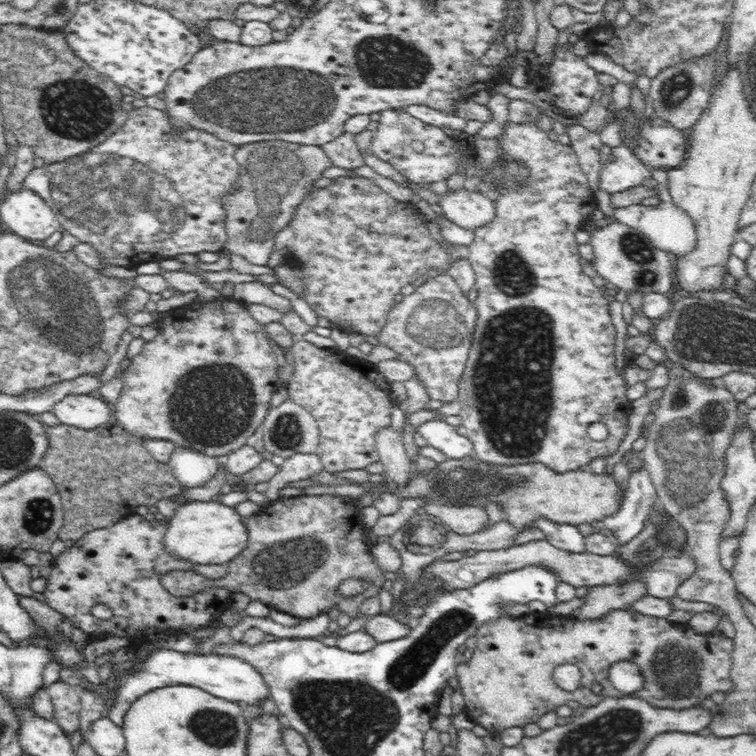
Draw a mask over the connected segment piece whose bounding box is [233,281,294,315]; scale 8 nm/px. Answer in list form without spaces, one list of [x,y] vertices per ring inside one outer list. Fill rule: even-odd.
[[[256,281],[238,283],[234,288],[233,299],[242,302],[244,306],[250,304],[262,304],[273,310],[278,310],[282,315],[294,312],[291,301],[281,296],[281,292],[256,283]]]

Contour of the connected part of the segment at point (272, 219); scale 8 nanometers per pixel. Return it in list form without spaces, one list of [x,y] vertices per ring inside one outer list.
[[[264,140],[238,146],[236,160],[241,164],[240,188],[234,195],[222,198],[226,208],[226,244],[223,248],[232,254],[240,254],[258,266],[266,265],[274,248],[274,238],[278,231],[290,223],[294,206],[308,192],[312,182],[320,178],[320,172],[330,168],[333,162],[324,149],[316,145],[304,145],[284,140]]]

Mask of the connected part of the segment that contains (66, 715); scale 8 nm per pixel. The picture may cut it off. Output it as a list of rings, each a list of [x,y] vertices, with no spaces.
[[[55,681],[46,687],[54,705],[54,719],[65,734],[72,735],[80,726],[80,690],[68,681]]]

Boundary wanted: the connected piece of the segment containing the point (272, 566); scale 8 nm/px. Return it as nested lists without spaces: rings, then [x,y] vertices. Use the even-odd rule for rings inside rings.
[[[336,493],[322,495],[303,494],[302,496],[279,497],[275,502],[266,504],[264,507],[262,507],[259,513],[256,515],[243,518],[243,523],[246,525],[247,530],[247,547],[242,553],[235,556],[229,563],[227,563],[227,573],[224,574],[224,576],[221,576],[221,578],[218,579],[206,579],[206,576],[202,576],[202,574],[194,572],[193,570],[169,571],[166,572],[165,575],[161,576],[161,585],[170,594],[178,597],[194,598],[198,594],[204,594],[204,591],[210,588],[224,588],[228,589],[228,591],[232,593],[244,592],[244,594],[250,596],[251,599],[262,600],[262,602],[266,603],[271,609],[275,609],[280,612],[286,612],[286,608],[290,608],[290,606],[286,606],[286,602],[294,602],[294,610],[288,610],[287,613],[302,619],[324,614],[330,608],[334,607],[339,610],[339,613],[343,612],[352,619],[360,618],[364,615],[360,612],[360,605],[364,602],[364,600],[366,600],[366,598],[378,596],[379,592],[383,588],[386,578],[384,576],[384,570],[377,565],[375,558],[373,558],[373,554],[371,554],[372,542],[370,542],[367,537],[367,535],[370,533],[370,528],[367,528],[365,524],[362,523],[362,519],[360,519],[360,508],[355,505],[355,503],[356,500]],[[353,576],[356,576],[358,579],[370,579],[370,581],[372,581],[372,588],[368,588],[368,590],[364,591],[363,593],[353,597],[348,597],[346,599],[344,599],[344,597],[340,597],[340,595],[336,595],[337,587],[340,585],[340,582],[343,582],[348,578],[353,578]]]

